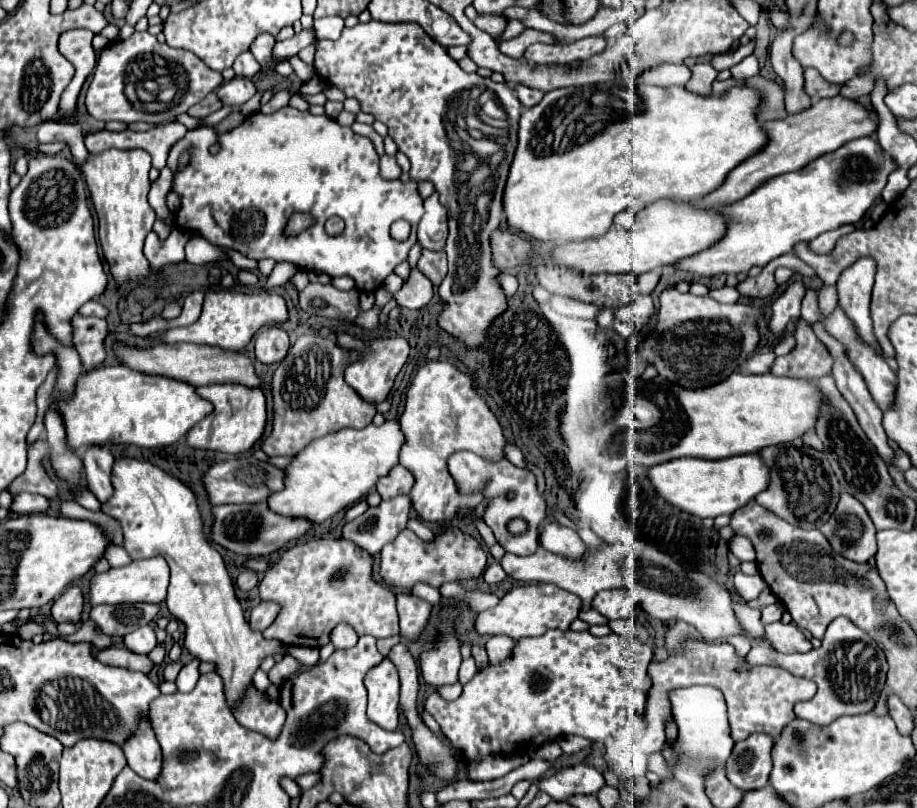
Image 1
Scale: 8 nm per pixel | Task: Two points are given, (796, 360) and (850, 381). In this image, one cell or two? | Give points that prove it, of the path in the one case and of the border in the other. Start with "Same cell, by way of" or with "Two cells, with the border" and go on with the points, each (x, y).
Two cells, with the border (812, 326), (817, 337), (827, 346), (829, 353), (834, 359), (832, 374)

